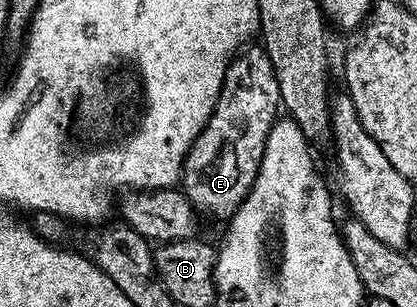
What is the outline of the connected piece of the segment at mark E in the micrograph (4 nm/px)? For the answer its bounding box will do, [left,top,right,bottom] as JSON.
[180,50,281,218]

